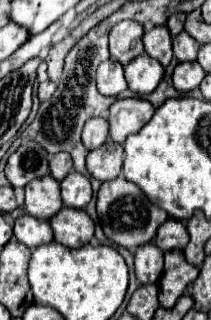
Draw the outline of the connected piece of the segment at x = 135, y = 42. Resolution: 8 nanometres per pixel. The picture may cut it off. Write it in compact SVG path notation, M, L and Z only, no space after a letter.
M120 21L110 31L110 57L122 65L142 55L144 29L136 21Z

